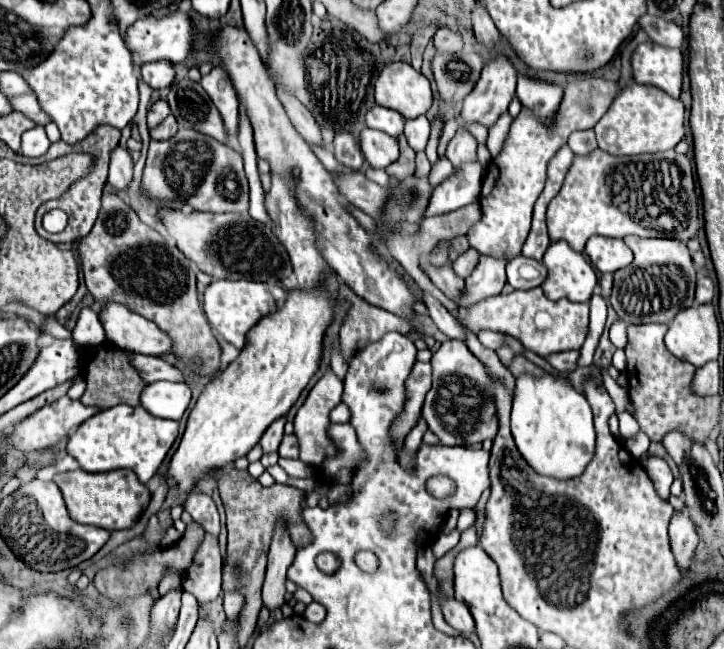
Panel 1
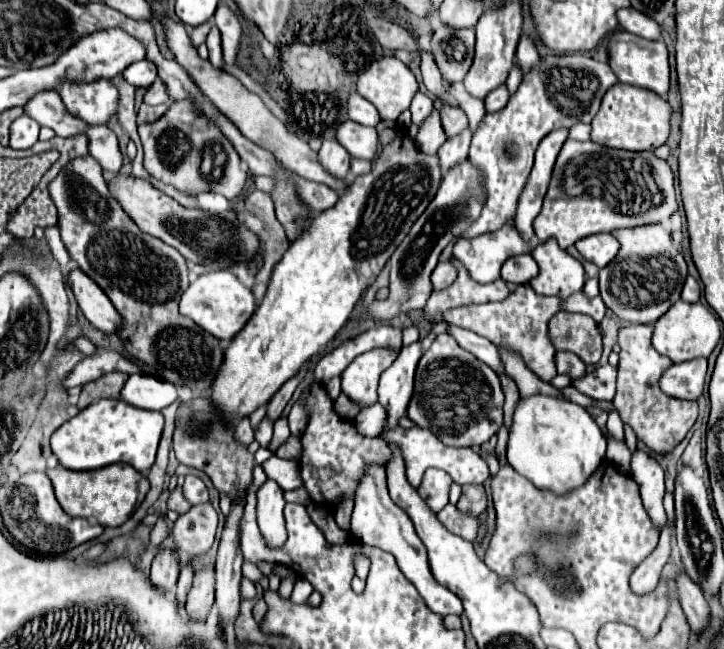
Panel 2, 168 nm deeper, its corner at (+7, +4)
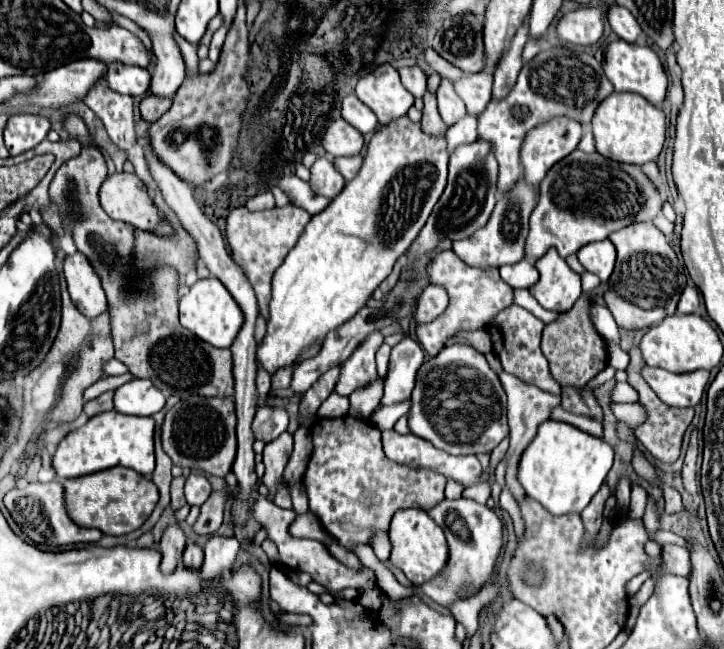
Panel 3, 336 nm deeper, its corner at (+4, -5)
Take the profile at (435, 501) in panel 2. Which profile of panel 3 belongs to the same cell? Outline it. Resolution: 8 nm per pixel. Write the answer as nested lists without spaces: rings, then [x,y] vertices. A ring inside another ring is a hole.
[[[350,417],[318,419],[310,433],[314,451],[302,479],[310,511],[320,519],[326,533],[348,551],[360,543],[368,545],[376,531],[388,531],[390,519],[398,509],[430,509],[444,499],[444,475],[390,461],[382,451],[380,431],[366,419],[360,419],[360,427]]]

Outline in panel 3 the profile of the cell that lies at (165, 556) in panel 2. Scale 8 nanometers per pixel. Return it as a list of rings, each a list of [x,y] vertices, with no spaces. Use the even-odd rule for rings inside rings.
[[[178,523],[168,525],[160,539],[160,545],[158,545],[158,549],[162,553],[162,563],[160,563],[162,573],[170,573],[178,567],[184,547],[186,547],[186,535],[184,535],[182,527]]]

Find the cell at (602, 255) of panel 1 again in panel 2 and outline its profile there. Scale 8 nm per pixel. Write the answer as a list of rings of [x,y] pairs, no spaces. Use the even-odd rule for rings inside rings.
[[[593,234],[593,236],[587,236],[587,238],[581,238],[575,248],[579,250],[579,254],[593,262],[595,266],[603,268],[607,266],[615,256],[617,256],[617,250],[621,248],[617,238],[613,234]]]

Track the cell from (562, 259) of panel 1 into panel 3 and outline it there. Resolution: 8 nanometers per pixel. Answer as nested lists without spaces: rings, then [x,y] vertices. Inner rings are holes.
[[[550,249],[536,261],[540,281],[530,287],[534,299],[548,311],[570,311],[576,299],[582,295],[580,275],[574,273],[556,249]]]

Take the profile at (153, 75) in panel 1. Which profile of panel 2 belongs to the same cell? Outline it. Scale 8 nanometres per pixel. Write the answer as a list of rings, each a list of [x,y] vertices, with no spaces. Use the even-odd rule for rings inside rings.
[[[141,60],[141,62],[133,62],[125,72],[123,72],[125,80],[129,84],[133,84],[135,88],[149,88],[155,78],[157,78],[157,68],[153,62],[149,60]]]

